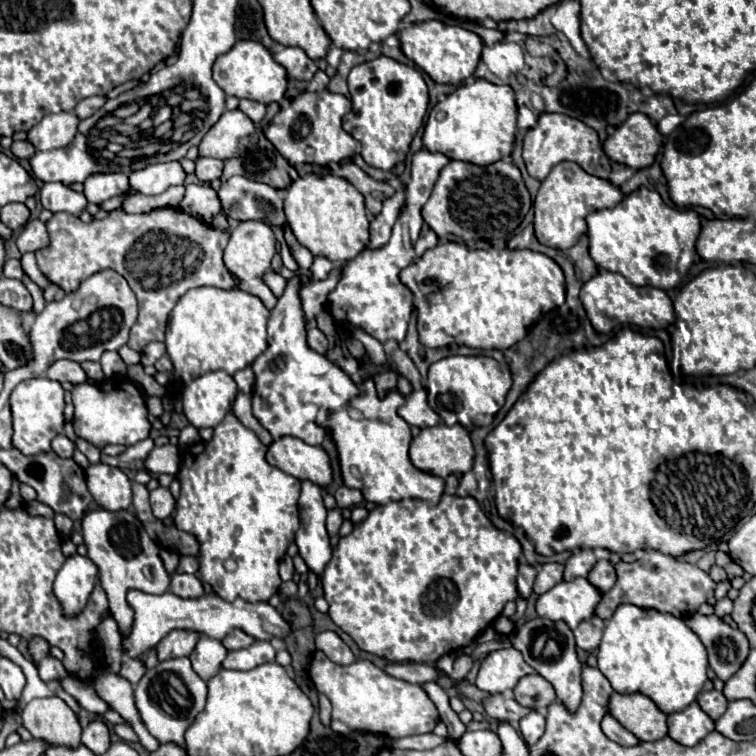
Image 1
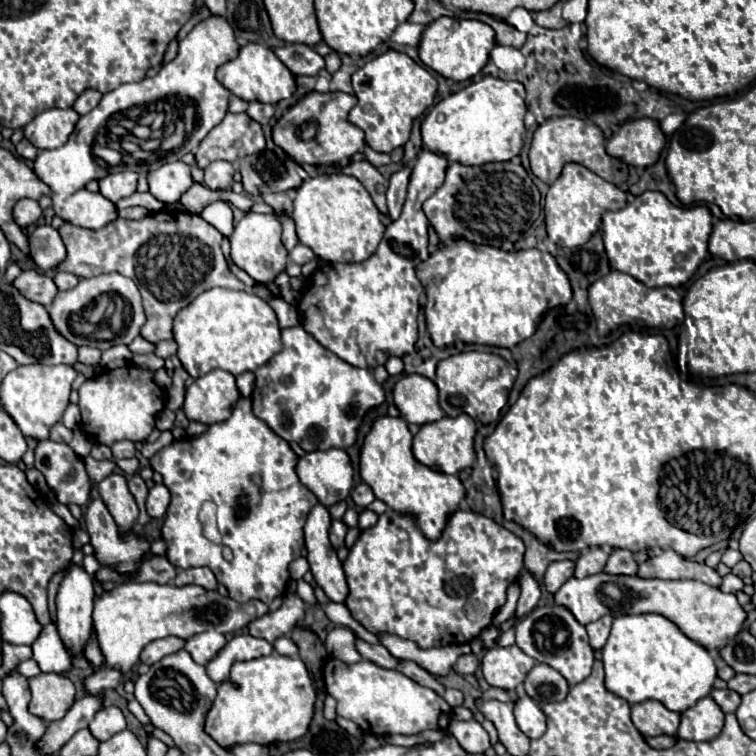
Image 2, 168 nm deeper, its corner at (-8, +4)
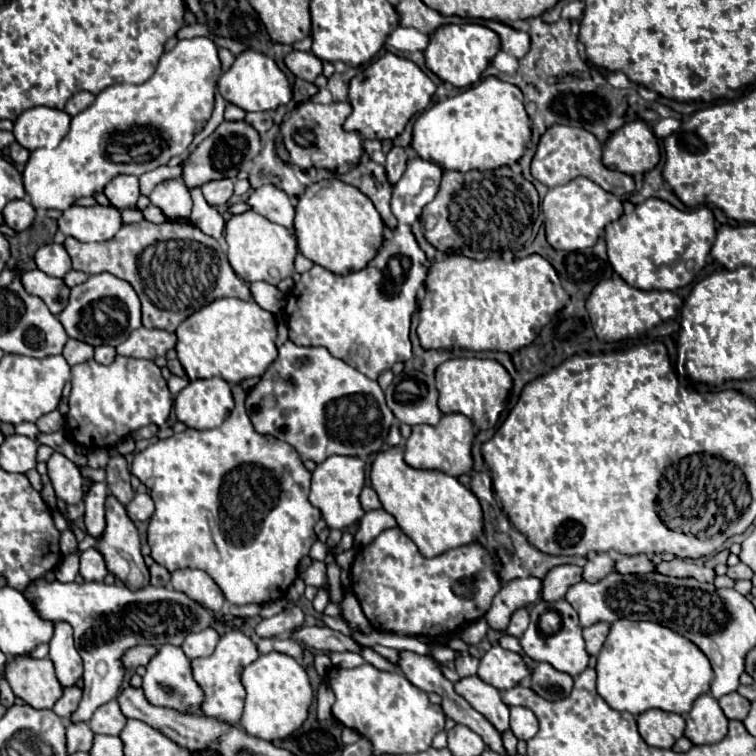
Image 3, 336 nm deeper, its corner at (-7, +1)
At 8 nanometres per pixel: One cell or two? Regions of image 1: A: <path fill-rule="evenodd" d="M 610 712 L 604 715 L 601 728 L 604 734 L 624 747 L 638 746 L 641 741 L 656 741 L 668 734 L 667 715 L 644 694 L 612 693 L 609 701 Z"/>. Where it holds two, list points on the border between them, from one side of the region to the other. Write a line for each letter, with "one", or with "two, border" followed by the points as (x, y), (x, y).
A: two, border (609, 713), (625, 727), (641, 740)

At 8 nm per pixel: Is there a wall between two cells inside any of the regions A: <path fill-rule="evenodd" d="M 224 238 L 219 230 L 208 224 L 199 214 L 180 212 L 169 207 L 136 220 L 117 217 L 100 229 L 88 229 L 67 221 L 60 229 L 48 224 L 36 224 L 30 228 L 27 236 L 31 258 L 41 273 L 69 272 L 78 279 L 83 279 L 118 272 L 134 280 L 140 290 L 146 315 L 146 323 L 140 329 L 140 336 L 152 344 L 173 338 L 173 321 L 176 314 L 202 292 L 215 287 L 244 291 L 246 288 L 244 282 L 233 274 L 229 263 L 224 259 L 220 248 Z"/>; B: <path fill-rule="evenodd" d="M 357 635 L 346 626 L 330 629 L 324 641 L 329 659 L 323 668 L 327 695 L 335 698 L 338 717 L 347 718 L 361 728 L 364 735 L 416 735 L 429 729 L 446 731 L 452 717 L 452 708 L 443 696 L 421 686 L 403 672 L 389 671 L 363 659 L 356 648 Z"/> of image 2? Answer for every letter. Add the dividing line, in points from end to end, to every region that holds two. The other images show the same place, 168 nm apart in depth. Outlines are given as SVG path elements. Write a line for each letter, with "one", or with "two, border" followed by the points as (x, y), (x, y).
A: two, border (58, 229), (61, 242), (65, 247), (65, 255), (57, 264), (57, 270)
B: two, border (330, 658), (332, 656), (338, 657), (345, 663), (353, 663), (362, 659)

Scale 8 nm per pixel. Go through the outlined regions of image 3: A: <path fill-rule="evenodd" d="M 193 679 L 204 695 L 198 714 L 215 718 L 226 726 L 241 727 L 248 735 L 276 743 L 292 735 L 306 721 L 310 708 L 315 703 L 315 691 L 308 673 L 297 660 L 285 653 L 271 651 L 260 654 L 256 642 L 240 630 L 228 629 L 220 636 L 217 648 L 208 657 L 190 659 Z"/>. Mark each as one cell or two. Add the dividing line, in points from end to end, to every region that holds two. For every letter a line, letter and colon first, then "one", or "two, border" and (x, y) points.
A: two, border (260, 654), (240, 675), (240, 681), (245, 692), (239, 720), (240, 726)

